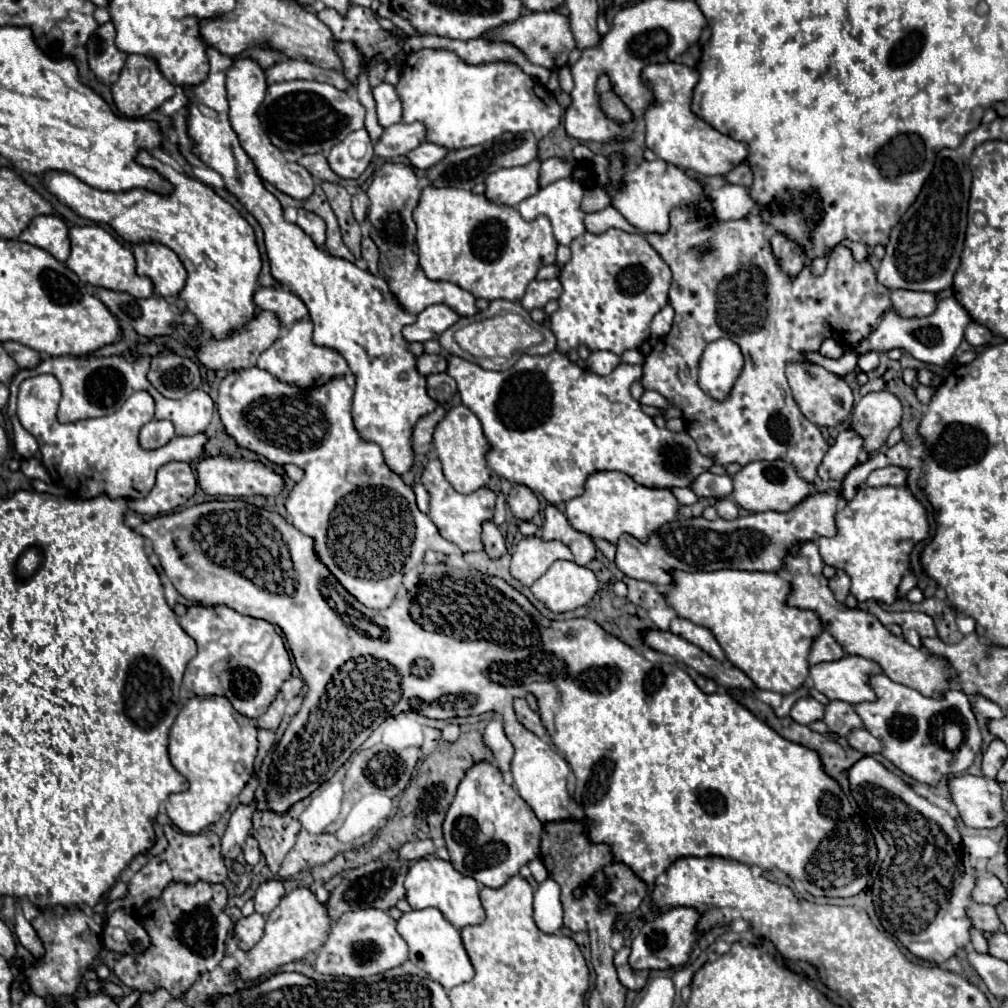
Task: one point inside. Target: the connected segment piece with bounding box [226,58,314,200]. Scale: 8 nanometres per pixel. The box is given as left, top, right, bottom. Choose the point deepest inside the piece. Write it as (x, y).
(245, 81)

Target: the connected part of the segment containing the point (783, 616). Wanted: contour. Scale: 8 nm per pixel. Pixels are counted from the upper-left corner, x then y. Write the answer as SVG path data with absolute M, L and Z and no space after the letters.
M670 570L670 576L674 580L672 588L668 592L664 592L664 598L666 598L666 604L684 620L690 620L694 624L700 624L704 628L708 628L714 638L718 640L718 644L722 646L722 650L726 652L726 658L736 666L740 668L746 676L752 678L752 682L756 684L756 688L760 690L772 690L772 692L780 692L780 694L790 694L794 692L796 688L804 686L806 678L808 678L808 648L812 644L812 640L822 632L820 628L820 620L814 612L810 610L800 610L800 608L792 608L786 604L786 596L790 594L790 582L786 582L782 576L778 576L776 572L748 572L748 570L716 570L716 572L680 572L680 570Z

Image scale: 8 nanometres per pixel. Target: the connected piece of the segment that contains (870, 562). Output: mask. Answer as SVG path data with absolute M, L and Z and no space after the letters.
M858 486L856 496L836 512L836 536L820 538L818 548L824 564L844 570L850 576L850 594L858 600L878 600L892 604L898 596L898 584L910 568L908 556L914 544L928 536L924 506L906 486Z

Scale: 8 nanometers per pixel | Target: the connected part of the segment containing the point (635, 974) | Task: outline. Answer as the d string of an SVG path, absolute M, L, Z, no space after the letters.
M616 952L614 956L614 966L616 966L616 972L618 972L618 980L628 988L628 990L634 990L634 992L640 992L646 984L646 972L644 970L632 970L628 966L628 952Z

